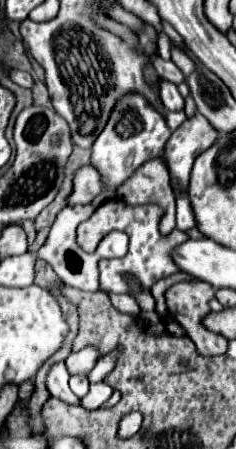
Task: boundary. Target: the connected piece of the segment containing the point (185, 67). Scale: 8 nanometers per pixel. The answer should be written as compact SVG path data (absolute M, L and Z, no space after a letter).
M172 46L172 62L182 70L184 76L186 76L186 74L192 74L192 70L196 70L194 62L192 62L182 50L178 50L176 46Z

